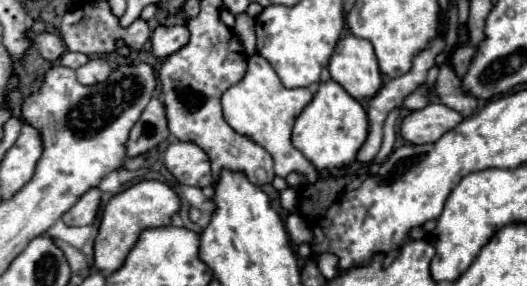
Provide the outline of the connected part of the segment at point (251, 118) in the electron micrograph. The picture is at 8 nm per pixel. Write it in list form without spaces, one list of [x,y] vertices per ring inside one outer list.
[[[254,54],[248,58],[246,76],[232,88],[228,88],[222,96],[222,108],[226,122],[244,136],[250,136],[256,144],[260,144],[274,160],[274,172],[278,176],[288,176],[290,172],[304,174],[308,180],[316,182],[318,172],[316,168],[292,146],[290,134],[294,120],[300,116],[306,104],[312,102],[312,92],[308,88],[284,88],[280,78],[276,76],[274,68],[260,56]]]

